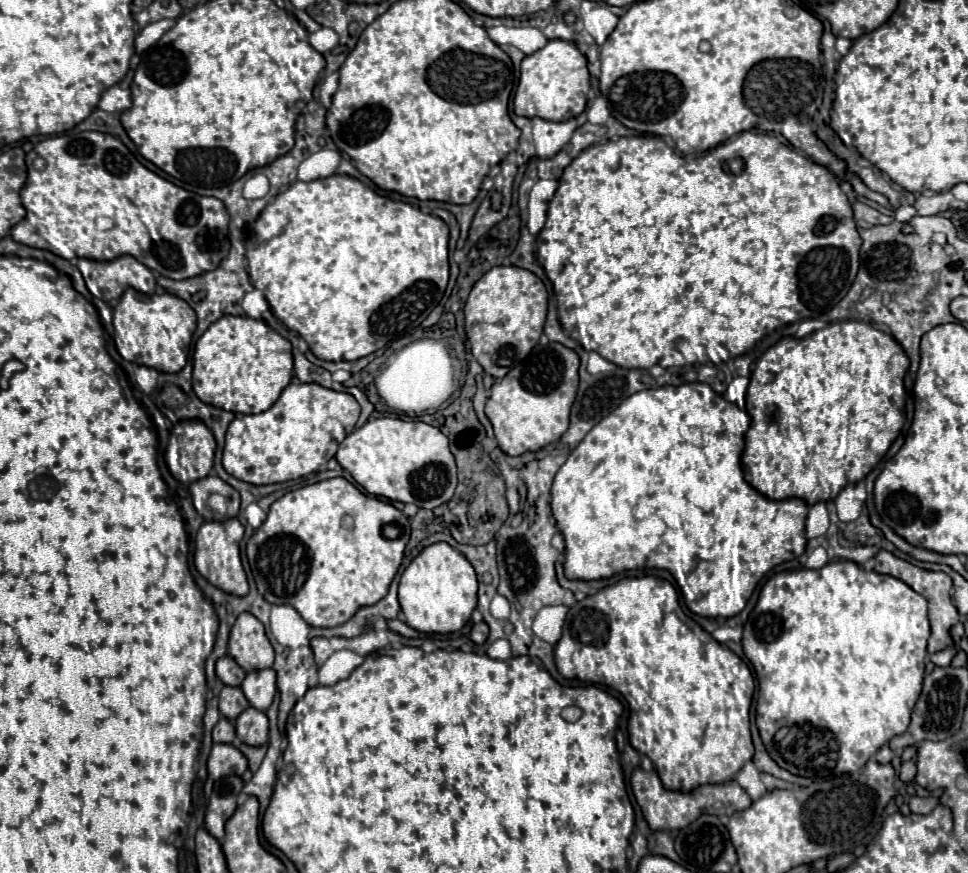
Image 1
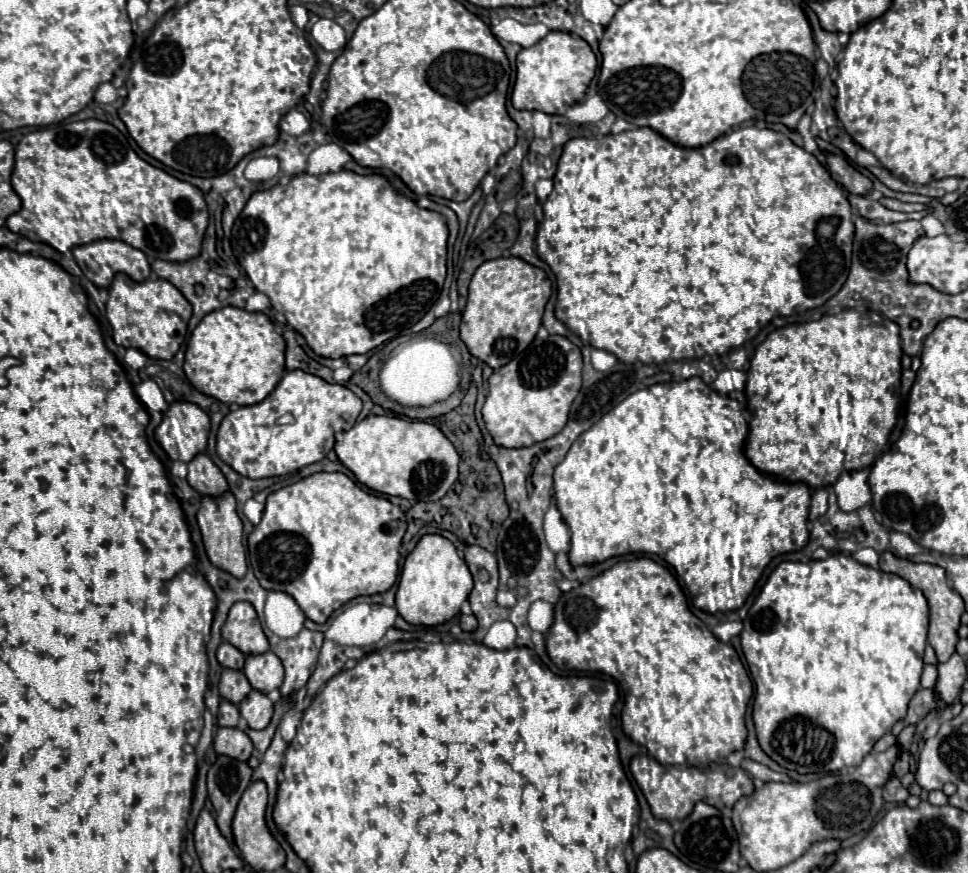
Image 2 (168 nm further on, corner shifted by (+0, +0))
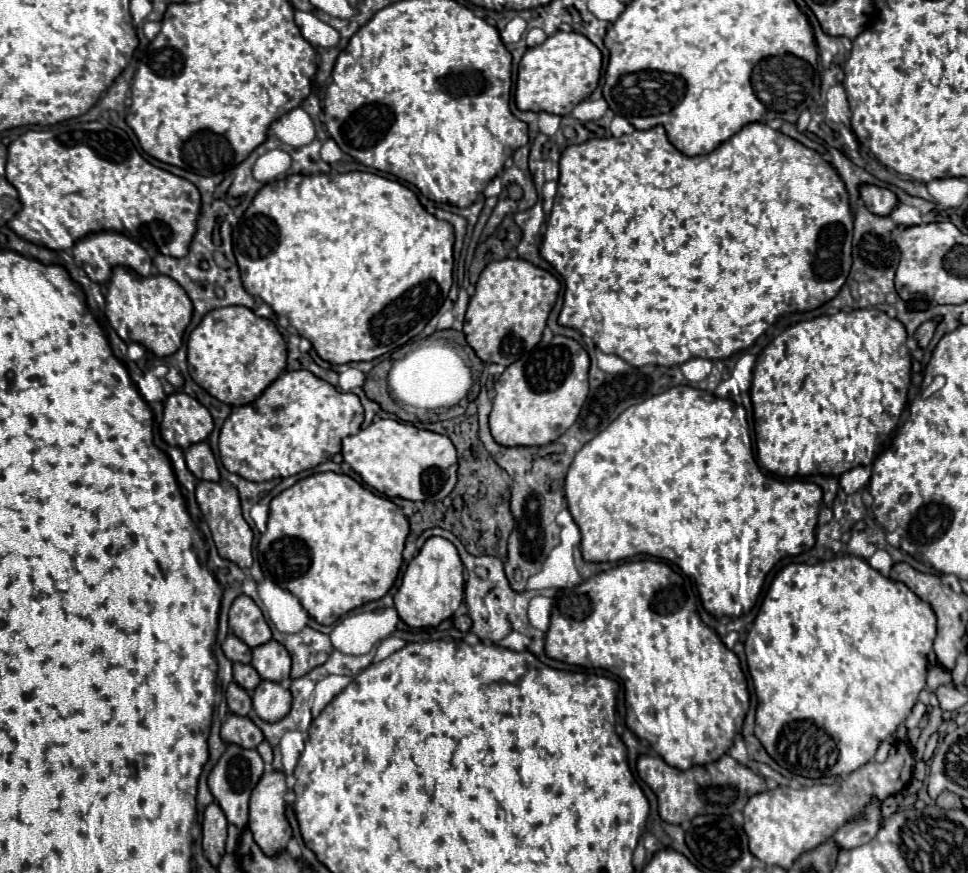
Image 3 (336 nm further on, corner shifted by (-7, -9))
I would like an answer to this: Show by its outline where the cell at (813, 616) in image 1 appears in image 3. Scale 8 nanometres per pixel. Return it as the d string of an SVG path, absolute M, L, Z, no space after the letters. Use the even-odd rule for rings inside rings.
M837 555L833 559L819 561L817 565L805 565L805 563L787 565L775 575L761 603L761 611L745 639L747 665L749 665L749 673L755 685L755 693L757 693L755 737L761 741L765 751L793 775L819 779L819 777L831 777L831 775L835 777L835 775L857 771L857 767L863 767L875 757L879 743L885 741L891 733L895 733L895 729L911 715L911 709L917 703L919 693L923 691L925 681L927 681L927 653L933 647L935 633L937 633L937 619L935 619L931 605L919 599L903 583L883 577L865 559L859 559L855 555Z

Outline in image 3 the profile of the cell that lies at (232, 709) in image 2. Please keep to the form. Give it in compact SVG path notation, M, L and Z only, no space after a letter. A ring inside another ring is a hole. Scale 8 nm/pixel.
M231 683L227 689L227 705L233 715L247 717L251 711L251 697L245 689L241 689L237 683Z

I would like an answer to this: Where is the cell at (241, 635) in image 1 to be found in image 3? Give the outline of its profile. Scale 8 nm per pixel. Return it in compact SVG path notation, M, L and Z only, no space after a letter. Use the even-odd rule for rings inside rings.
M241 595L233 601L229 611L229 629L251 649L271 641L271 629L261 609L247 595Z

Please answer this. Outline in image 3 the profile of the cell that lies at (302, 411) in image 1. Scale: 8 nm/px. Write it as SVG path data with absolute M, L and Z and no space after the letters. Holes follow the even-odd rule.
M287 371L251 405L237 407L225 421L219 435L219 459L223 467L247 481L271 481L297 475L313 469L333 455L341 453L341 441L347 435L355 435L363 423L363 405L355 393L339 393L327 381L315 377L309 371Z

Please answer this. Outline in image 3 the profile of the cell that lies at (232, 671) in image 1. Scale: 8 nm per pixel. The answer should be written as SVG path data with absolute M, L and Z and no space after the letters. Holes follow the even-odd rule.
M229 635L223 643L223 653L227 655L229 661L233 663L251 663L251 649L241 641L237 639L235 635Z

